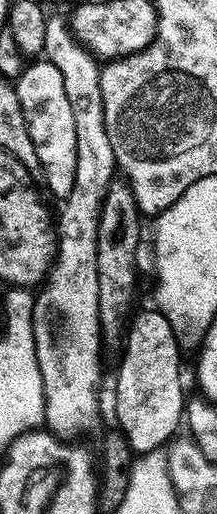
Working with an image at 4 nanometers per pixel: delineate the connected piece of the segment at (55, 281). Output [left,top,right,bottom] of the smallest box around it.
[33,17,118,440]

